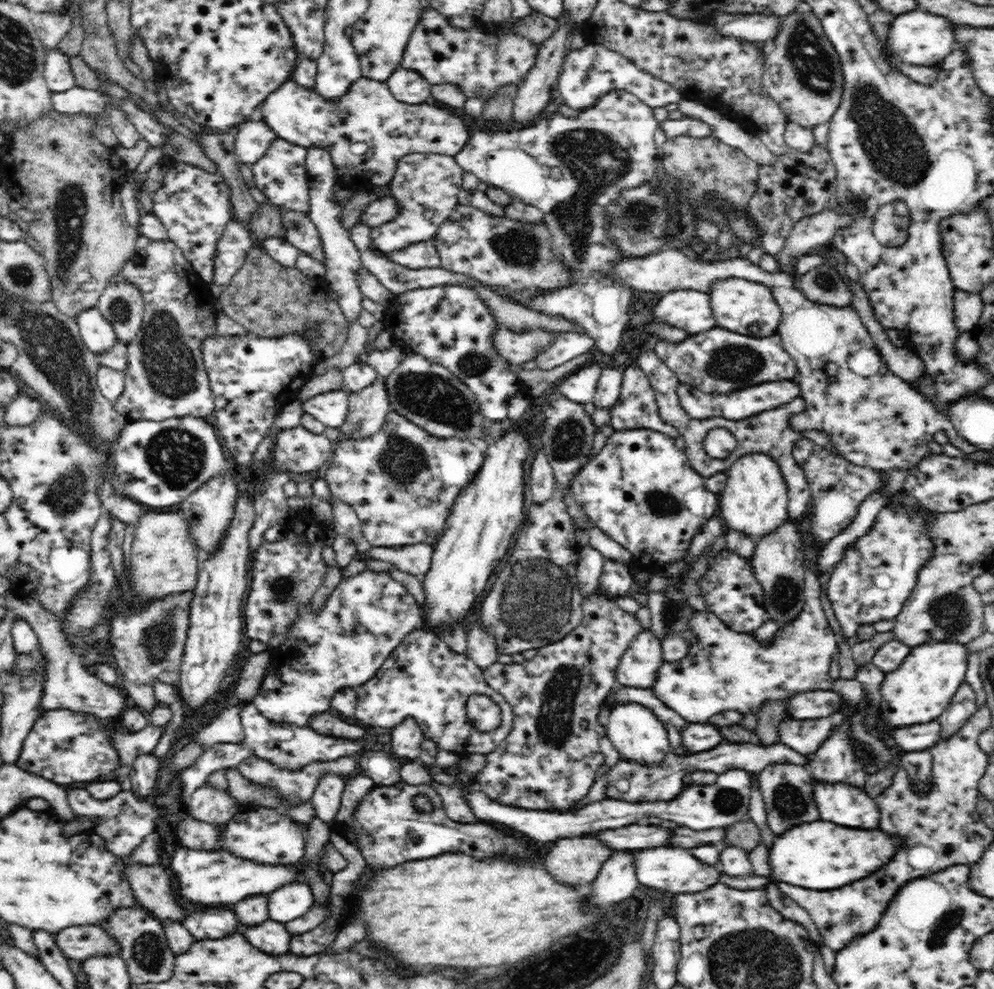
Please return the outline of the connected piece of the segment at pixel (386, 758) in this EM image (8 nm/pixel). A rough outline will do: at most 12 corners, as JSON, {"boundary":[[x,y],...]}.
{"boundary":[[368,750],[360,758],[362,772],[374,784],[400,780],[402,762],[382,750]]}

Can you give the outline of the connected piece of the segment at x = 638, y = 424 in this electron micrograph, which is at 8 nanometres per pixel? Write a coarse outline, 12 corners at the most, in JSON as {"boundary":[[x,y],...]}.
{"boundary":[[641,368],[622,375],[610,410],[614,430],[649,429],[674,440]]}

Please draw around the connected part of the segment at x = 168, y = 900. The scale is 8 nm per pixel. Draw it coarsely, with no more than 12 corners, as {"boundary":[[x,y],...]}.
{"boundary":[[132,864],[124,875],[138,904],[155,919],[181,923],[163,866]]}

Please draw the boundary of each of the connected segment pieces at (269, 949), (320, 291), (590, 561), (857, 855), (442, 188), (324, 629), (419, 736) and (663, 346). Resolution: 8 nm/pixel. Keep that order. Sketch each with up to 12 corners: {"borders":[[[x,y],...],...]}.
{"borders":[[[271,919],[238,922],[236,932],[264,953],[289,952],[292,934]],[[259,244],[216,297],[256,337],[340,352],[347,318],[329,282]],[[588,545],[579,550],[576,578],[583,599],[599,590],[605,558]],[[816,820],[781,832],[772,876],[834,890],[888,854],[880,830]],[[404,154],[396,216],[371,228],[375,256],[432,241],[458,203],[452,155]],[[396,573],[344,577],[269,652],[251,702],[308,727],[368,682],[422,606]],[[412,719],[392,730],[396,756],[417,761],[425,736]],[[714,327],[652,348],[679,383],[730,394],[793,381],[778,330]]]}

